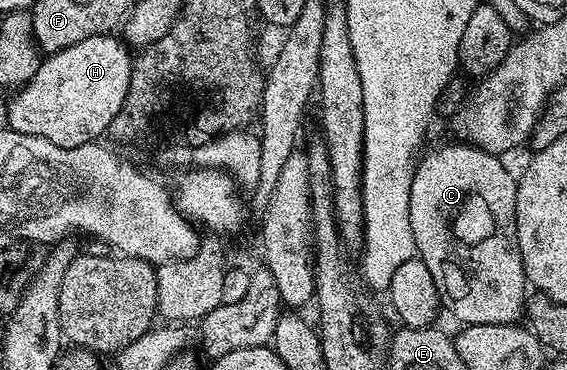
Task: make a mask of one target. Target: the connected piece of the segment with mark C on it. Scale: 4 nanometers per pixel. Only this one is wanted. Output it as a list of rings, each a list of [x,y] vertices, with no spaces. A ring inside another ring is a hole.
[[[470,142],[463,144],[443,144],[435,148],[427,157],[420,159],[415,165],[415,177],[409,190],[409,222],[413,226],[413,238],[418,259],[428,266],[439,291],[439,299],[444,309],[451,311],[457,319],[467,324],[513,324],[524,315],[525,293],[528,291],[527,275],[523,269],[523,259],[519,253],[517,242],[517,226],[515,225],[515,195],[517,194],[517,180],[502,164],[500,157],[494,152],[487,152],[477,148]]]

